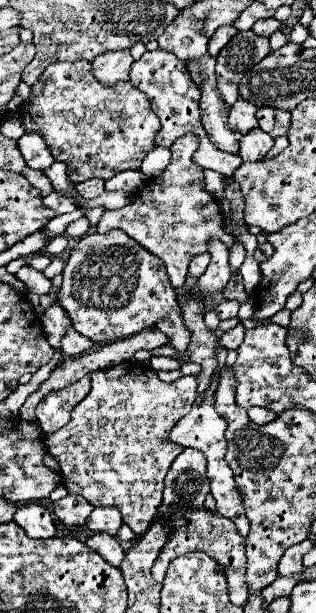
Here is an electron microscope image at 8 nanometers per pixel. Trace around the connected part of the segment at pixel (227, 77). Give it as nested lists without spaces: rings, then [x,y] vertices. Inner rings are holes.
[[[251,30],[239,32],[217,56],[217,86],[227,108],[231,108],[239,98],[241,78],[267,54],[269,38],[255,36]]]

